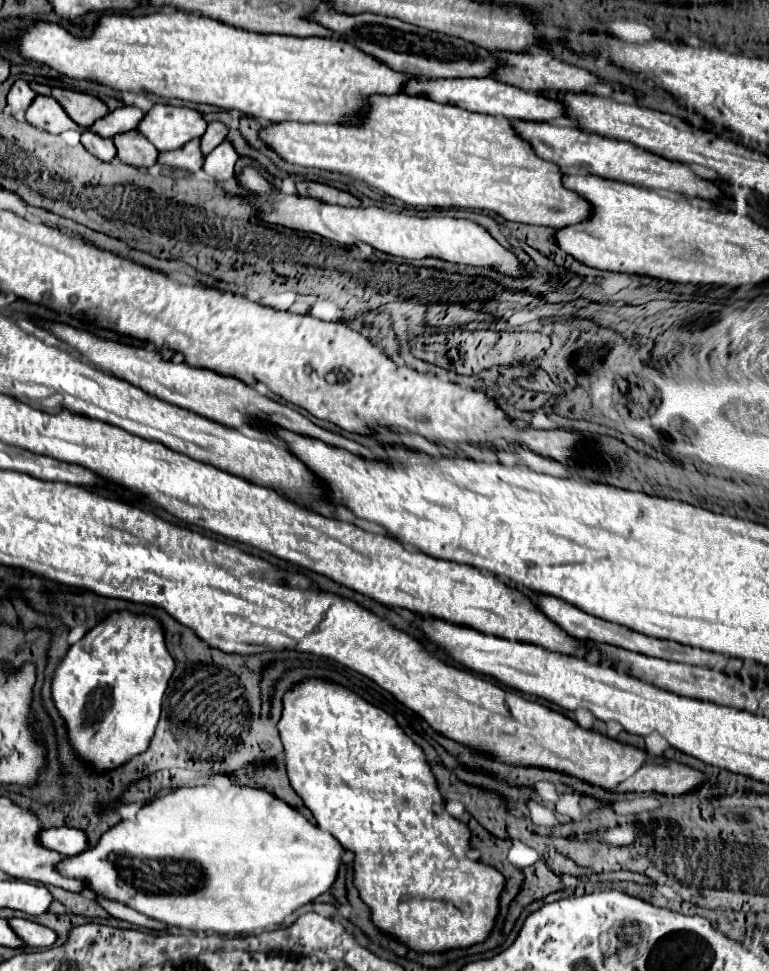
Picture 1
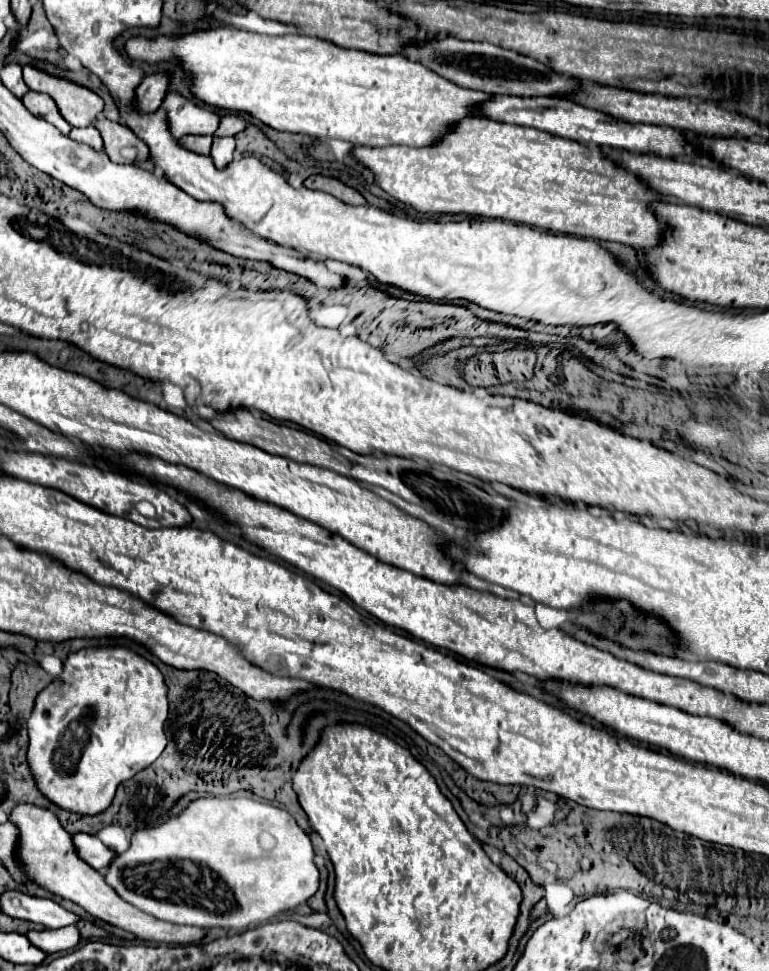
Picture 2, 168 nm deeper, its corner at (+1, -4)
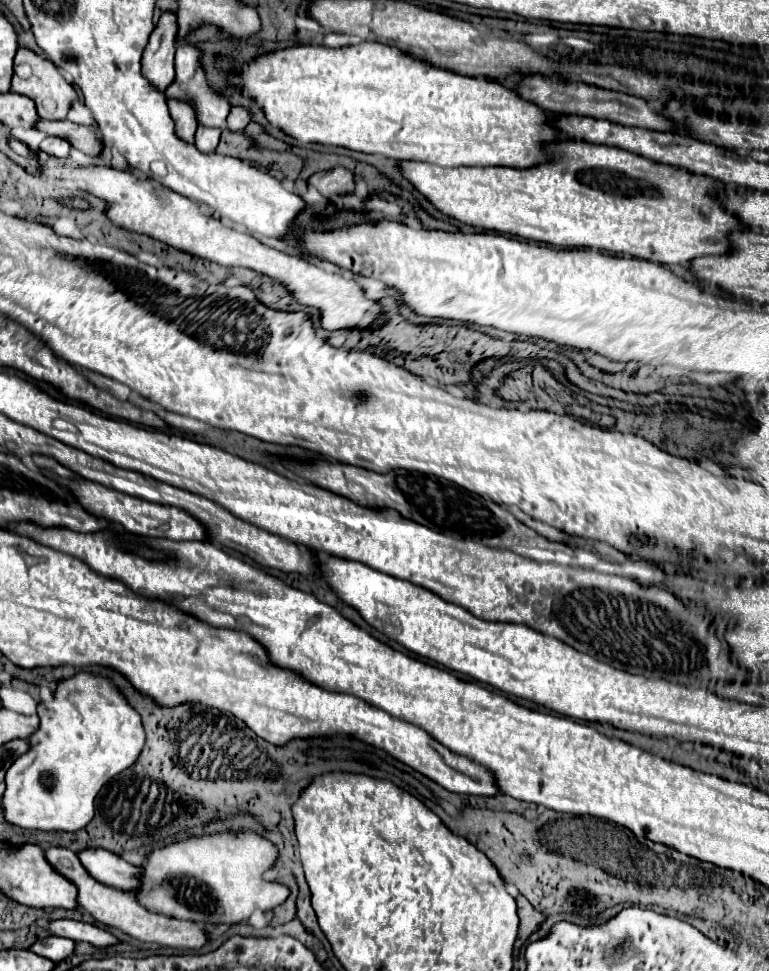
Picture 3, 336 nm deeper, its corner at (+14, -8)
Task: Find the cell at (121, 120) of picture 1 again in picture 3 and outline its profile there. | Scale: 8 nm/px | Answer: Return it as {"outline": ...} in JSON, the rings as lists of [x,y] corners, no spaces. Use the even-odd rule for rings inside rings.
{"outline":[[[162,12],[158,26],[154,28],[150,42],[146,46],[146,52],[142,56],[142,72],[144,76],[158,88],[164,90],[166,86],[170,86],[174,82],[174,52],[176,52],[176,34],[178,34],[178,22],[176,22],[176,14],[174,12]]]}

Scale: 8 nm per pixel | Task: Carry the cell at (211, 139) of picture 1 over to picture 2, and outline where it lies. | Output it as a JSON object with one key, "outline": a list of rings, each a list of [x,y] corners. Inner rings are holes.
{"outline":[[[223,116],[223,118],[221,118],[221,124],[219,124],[217,132],[215,132],[215,136],[221,136],[221,138],[225,138],[225,136],[235,136],[235,134],[241,132],[243,128],[245,128],[245,122],[243,122],[239,116]]]}

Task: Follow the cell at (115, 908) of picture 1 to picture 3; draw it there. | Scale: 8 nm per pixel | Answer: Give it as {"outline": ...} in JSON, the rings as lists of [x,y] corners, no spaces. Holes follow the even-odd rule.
{"outline":[[[50,848],[50,850],[46,850],[46,858],[62,876],[66,876],[68,880],[72,880],[76,884],[76,888],[78,888],[78,906],[84,908],[86,912],[90,912],[98,922],[102,922],[106,926],[112,926],[112,928],[120,928],[122,932],[126,932],[132,938],[138,938],[142,942],[156,942],[156,944],[170,946],[170,948],[198,950],[198,948],[202,948],[206,944],[206,934],[200,928],[200,924],[190,922],[190,920],[176,920],[172,916],[150,912],[130,892],[116,890],[112,886],[100,884],[98,880],[94,880],[88,874],[88,870],[80,864],[78,856],[72,850],[68,850],[68,848]]]}

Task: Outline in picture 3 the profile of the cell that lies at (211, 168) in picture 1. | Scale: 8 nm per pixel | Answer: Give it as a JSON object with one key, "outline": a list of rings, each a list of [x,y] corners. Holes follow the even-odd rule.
{"outline":[[[198,124],[196,142],[194,142],[194,144],[196,144],[196,148],[198,148],[200,152],[214,152],[216,146],[218,146],[220,134],[222,134],[220,128],[208,128],[208,126]]]}

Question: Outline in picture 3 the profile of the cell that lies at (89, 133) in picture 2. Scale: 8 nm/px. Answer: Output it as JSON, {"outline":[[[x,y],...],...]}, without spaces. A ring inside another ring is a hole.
{"outline":[[[56,136],[44,138],[44,140],[40,142],[40,146],[38,146],[40,152],[44,152],[44,154],[48,154],[48,156],[56,156],[56,158],[68,156],[68,154],[70,154],[70,148],[72,148],[72,146],[70,146],[66,140],[56,138]]]}

